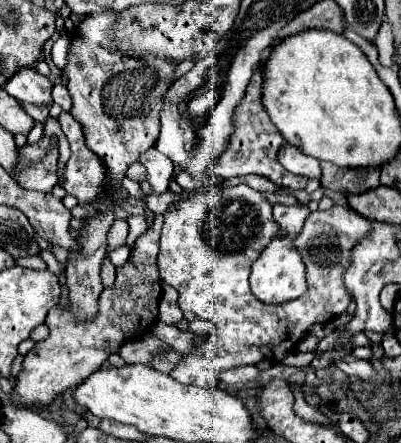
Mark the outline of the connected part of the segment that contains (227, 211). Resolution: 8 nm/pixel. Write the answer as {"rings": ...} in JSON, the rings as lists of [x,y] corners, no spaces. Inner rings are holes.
{"rings":[[[246,184],[225,187],[223,191],[179,199],[165,213],[157,259],[159,275],[163,279],[162,297],[177,304],[179,291],[179,307],[183,311],[191,311],[215,325],[215,333],[201,341],[197,349],[183,355],[183,361],[171,371],[171,377],[179,383],[217,387],[223,371],[255,365],[261,359],[279,361],[285,357],[287,347],[295,347],[307,335],[311,325],[337,319],[351,303],[341,275],[349,265],[353,245],[369,233],[371,223],[343,205],[333,205],[327,211],[311,211],[295,241],[307,265],[309,291],[299,299],[279,305],[267,305],[253,297],[247,287],[251,265],[279,233],[272,205],[258,192]],[[251,205],[255,215],[253,223]]]}

